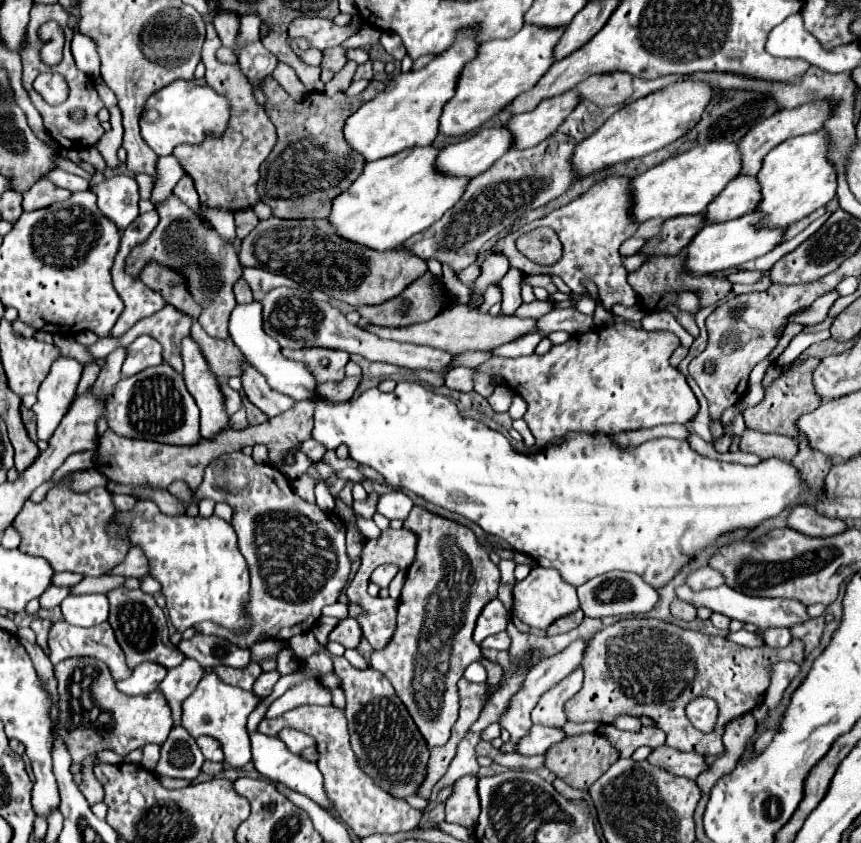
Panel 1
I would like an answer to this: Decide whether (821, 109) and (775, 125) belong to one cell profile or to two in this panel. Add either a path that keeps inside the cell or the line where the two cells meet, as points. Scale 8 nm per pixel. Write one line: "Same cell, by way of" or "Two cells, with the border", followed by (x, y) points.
Same cell, by way of (798, 117)

